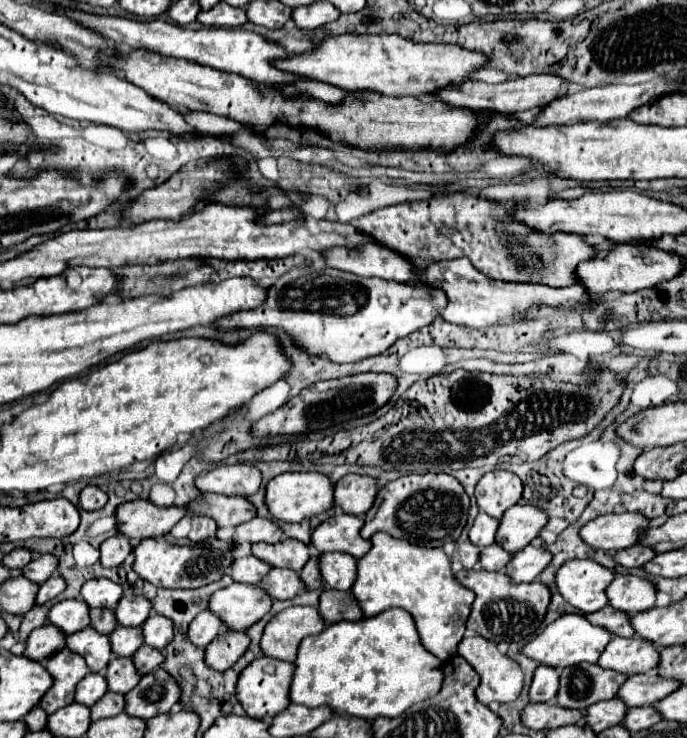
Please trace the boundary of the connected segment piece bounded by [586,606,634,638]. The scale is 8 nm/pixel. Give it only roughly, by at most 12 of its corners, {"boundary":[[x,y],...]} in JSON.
{"boundary":[[604,606],[588,614],[590,624],[614,636],[634,636],[628,616]]}

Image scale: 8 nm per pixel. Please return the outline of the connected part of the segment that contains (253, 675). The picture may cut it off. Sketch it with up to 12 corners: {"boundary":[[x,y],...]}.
{"boundary":[[258,656],[236,682],[250,718],[290,704],[294,664]]}

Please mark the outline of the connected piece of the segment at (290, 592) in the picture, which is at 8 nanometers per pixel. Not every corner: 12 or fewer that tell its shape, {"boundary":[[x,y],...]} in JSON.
{"boundary":[[272,568],[258,584],[272,600],[290,600],[302,588],[296,572]]}

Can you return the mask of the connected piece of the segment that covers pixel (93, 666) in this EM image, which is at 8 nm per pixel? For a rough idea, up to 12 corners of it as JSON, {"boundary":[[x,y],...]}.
{"boundary":[[92,628],[66,636],[66,648],[90,672],[112,658],[108,636]]}

